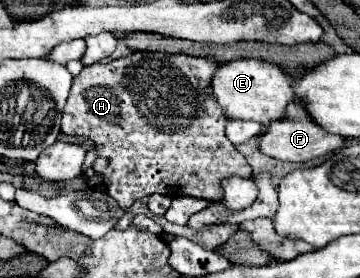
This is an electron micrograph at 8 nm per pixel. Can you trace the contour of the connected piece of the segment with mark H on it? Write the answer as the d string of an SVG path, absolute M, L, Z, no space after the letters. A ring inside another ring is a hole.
M131 52L125 58L119 60L111 60L111 62L99 62L99 64L91 64L85 66L81 70L79 76L75 76L73 86L71 86L71 94L67 98L65 110L63 110L63 122L61 122L61 132L67 136L85 136L89 140L95 142L95 148L99 150L99 158L95 160L93 168L95 172L99 172L105 178L107 184L107 192L111 196L115 196L115 200L119 200L121 208L129 208L135 200L145 198L147 194L167 194L167 196L195 196L195 198L205 198L209 202L221 202L223 200L223 188L221 182L225 178L231 176L239 176L239 178L251 178L251 166L247 164L245 156L227 140L225 136L225 124L229 122L229 118L223 114L221 106L215 102L215 96L211 94L211 78L213 74L219 70L219 62L215 64L215 60L211 58L201 58L201 56L187 56L187 54L167 54L167 52Z

